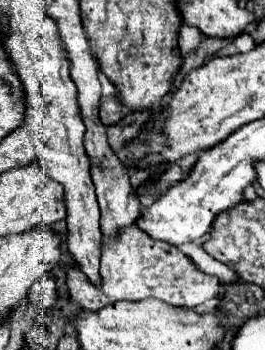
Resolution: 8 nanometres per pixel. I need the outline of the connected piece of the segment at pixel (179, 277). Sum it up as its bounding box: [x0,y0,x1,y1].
[67,224,221,310]

